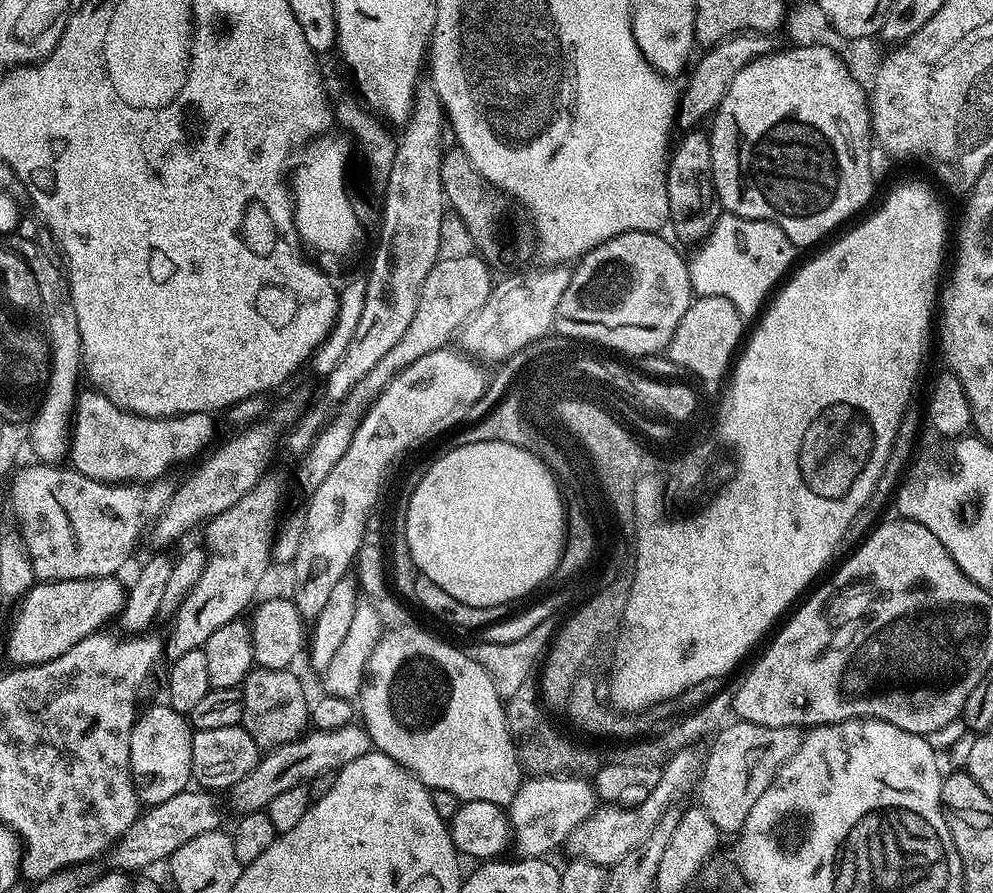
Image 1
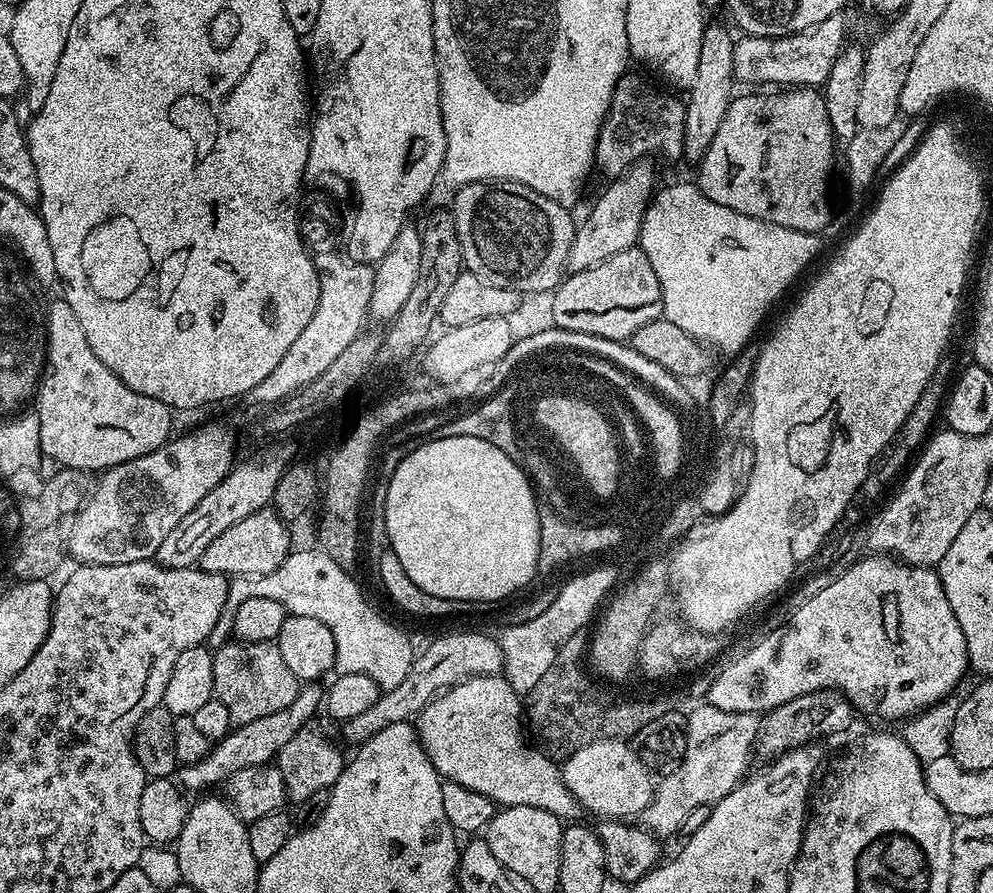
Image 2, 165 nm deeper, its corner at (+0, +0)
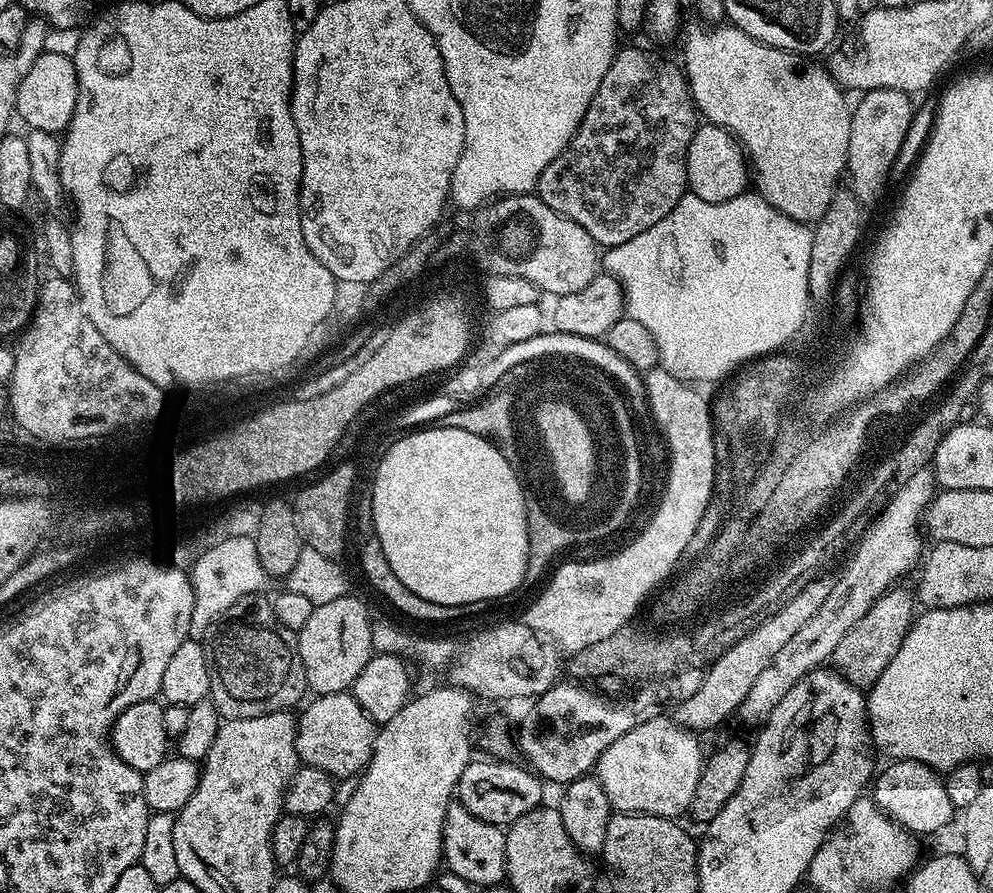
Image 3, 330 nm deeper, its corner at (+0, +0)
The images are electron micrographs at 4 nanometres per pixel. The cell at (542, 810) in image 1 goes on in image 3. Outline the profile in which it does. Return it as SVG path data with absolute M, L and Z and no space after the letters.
M667 715L634 726L630 734L622 734L598 758L594 769L596 780L616 812L641 816L680 818L687 813L690 798L698 790L698 778L704 768L705 753L700 753L697 733L681 728Z

